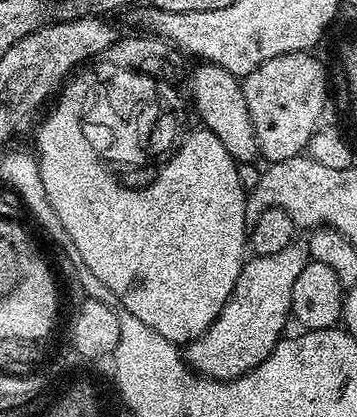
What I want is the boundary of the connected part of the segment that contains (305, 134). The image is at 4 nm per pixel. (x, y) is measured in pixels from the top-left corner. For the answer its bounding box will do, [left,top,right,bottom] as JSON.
[241,52,327,164]

